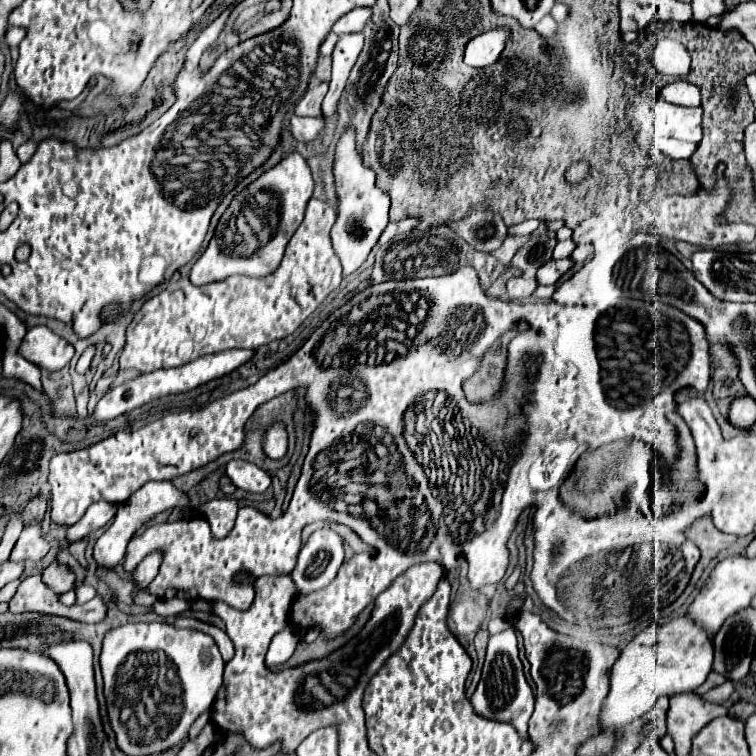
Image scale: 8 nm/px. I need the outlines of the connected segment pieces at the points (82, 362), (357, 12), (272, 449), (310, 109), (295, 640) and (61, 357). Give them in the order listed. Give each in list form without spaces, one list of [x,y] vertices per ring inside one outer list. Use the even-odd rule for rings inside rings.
[[[91,344],[83,354],[81,354],[81,358],[79,358],[79,362],[77,362],[77,372],[79,374],[85,374],[87,370],[89,370],[89,366],[91,366],[91,360],[93,360],[93,356],[95,356],[95,344]]]
[[[355,8],[351,12],[347,12],[343,18],[339,18],[333,24],[333,32],[337,36],[341,34],[353,34],[353,32],[361,32],[365,22],[369,22],[369,8]]]
[[[273,422],[267,426],[263,438],[263,452],[271,460],[281,460],[287,454],[288,435],[283,422]]]
[[[321,82],[319,86],[315,88],[309,88],[307,94],[301,98],[301,102],[297,104],[295,108],[295,114],[297,116],[323,116],[321,114],[321,102],[323,102],[323,96],[327,94],[327,88],[329,88],[329,82]]]
[[[287,626],[281,634],[277,634],[277,638],[273,638],[273,642],[269,646],[269,652],[265,656],[267,668],[285,664],[291,658],[291,654],[295,652],[297,644],[299,644],[299,636],[293,632],[291,626]]]
[[[35,326],[25,334],[19,354],[39,368],[61,370],[73,358],[73,346],[53,334],[49,328]]]

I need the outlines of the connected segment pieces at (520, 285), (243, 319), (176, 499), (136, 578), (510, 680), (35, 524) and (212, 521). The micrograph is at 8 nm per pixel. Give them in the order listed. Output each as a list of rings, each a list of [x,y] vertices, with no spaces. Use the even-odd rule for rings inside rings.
[[[511,278],[507,282],[507,294],[511,300],[523,300],[523,298],[529,298],[537,288],[537,282],[533,278]]]
[[[311,198],[305,210],[305,220],[289,240],[279,268],[263,278],[229,276],[225,280],[211,282],[205,286],[193,286],[189,278],[169,282],[165,290],[143,302],[143,306],[135,312],[131,324],[127,326],[125,348],[119,356],[121,370],[135,368],[141,374],[147,374],[157,368],[181,366],[181,362],[193,362],[199,356],[217,354],[231,348],[267,346],[273,340],[281,340],[293,334],[301,326],[301,322],[325,300],[325,296],[337,290],[341,284],[341,264],[339,258],[333,254],[329,242],[329,230],[333,226],[335,216],[337,216],[335,208],[331,208],[321,200]]]
[[[147,482],[145,486],[141,486],[141,490],[137,490],[137,494],[133,494],[133,498],[129,498],[129,502],[123,502],[119,508],[117,508],[117,516],[113,520],[113,524],[105,530],[105,534],[97,540],[95,544],[95,560],[99,562],[99,566],[115,566],[123,554],[125,554],[125,548],[127,548],[127,542],[131,540],[131,536],[143,526],[147,524],[151,518],[155,518],[157,514],[161,514],[163,510],[169,510],[169,508],[179,507],[185,510],[184,519],[189,519],[191,515],[191,508],[189,506],[189,498],[187,494],[179,492],[171,482]]]
[[[155,550],[155,552],[147,554],[147,556],[137,564],[137,568],[131,576],[132,582],[141,588],[149,586],[149,582],[151,582],[151,580],[157,576],[157,572],[159,572],[161,556],[163,556],[161,550]]]
[[[513,628],[489,638],[487,658],[483,664],[483,676],[475,694],[471,696],[471,704],[475,714],[487,720],[509,722],[519,730],[521,736],[527,736],[527,722],[529,722],[529,716],[533,714],[535,698],[523,674],[523,664],[519,660],[519,650],[517,650],[517,636]]]
[[[33,520],[29,526],[25,526],[11,552],[11,560],[25,560],[33,558],[33,554],[39,554],[43,558],[49,552],[49,542],[45,534],[41,532],[41,520]]]
[[[213,498],[207,500],[205,504],[201,504],[195,514],[205,514],[205,520],[209,522],[213,536],[215,538],[223,538],[225,534],[229,534],[229,530],[233,528],[235,516],[237,516],[237,500],[235,498]]]

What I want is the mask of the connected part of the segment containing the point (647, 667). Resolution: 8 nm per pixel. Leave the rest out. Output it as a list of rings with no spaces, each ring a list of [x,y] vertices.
[[[689,616],[653,624],[639,632],[623,650],[611,670],[611,690],[603,702],[601,726],[619,728],[647,714],[657,698],[693,692],[699,688],[713,664],[713,640],[705,626]]]

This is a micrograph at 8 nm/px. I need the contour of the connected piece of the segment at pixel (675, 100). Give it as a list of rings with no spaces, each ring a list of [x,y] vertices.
[[[677,80],[673,84],[667,84],[661,90],[661,96],[665,102],[669,104],[677,104],[677,106],[687,106],[687,108],[695,108],[701,104],[701,94],[699,88],[695,84]]]

